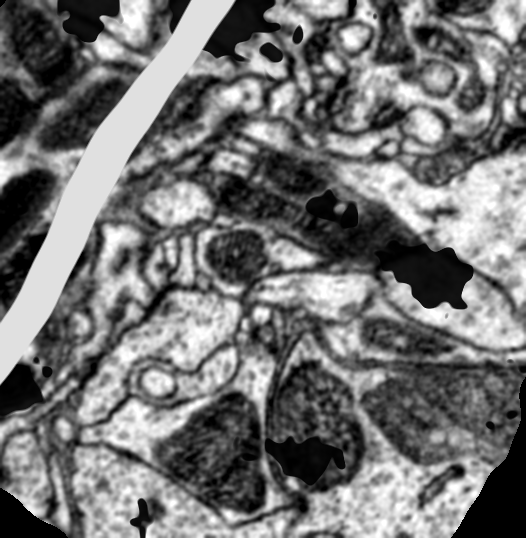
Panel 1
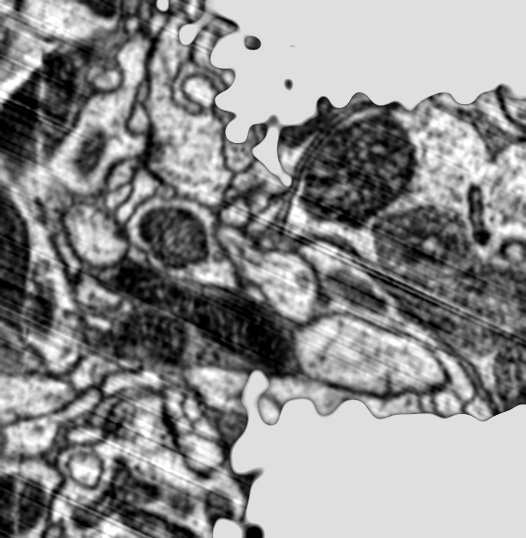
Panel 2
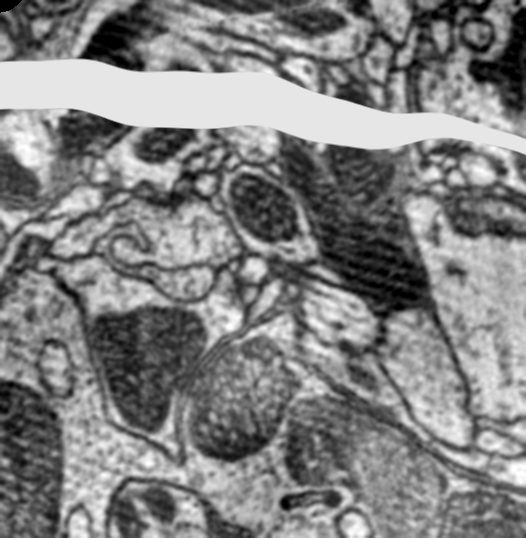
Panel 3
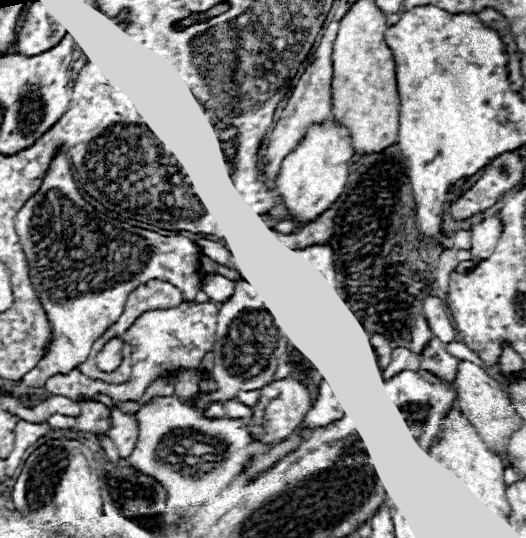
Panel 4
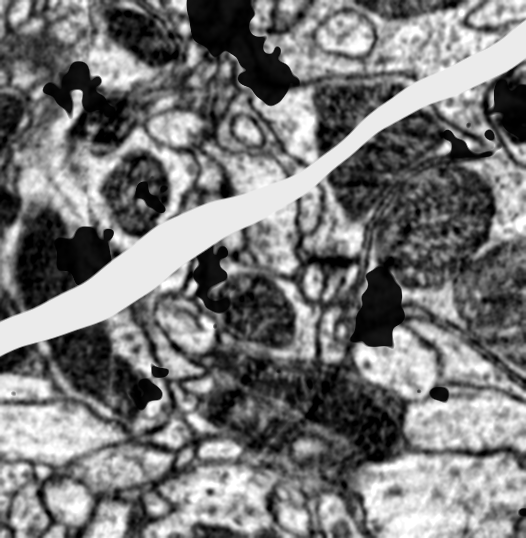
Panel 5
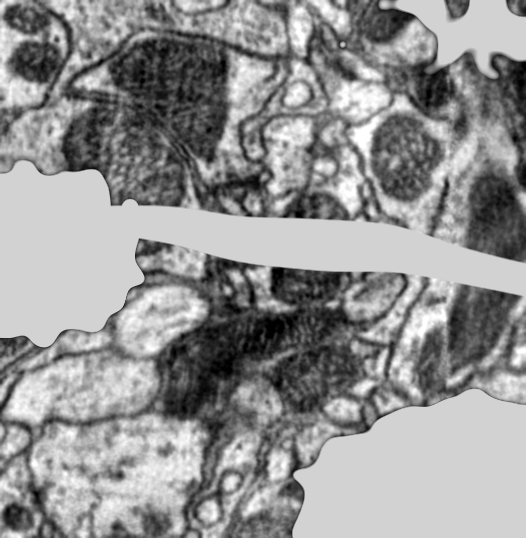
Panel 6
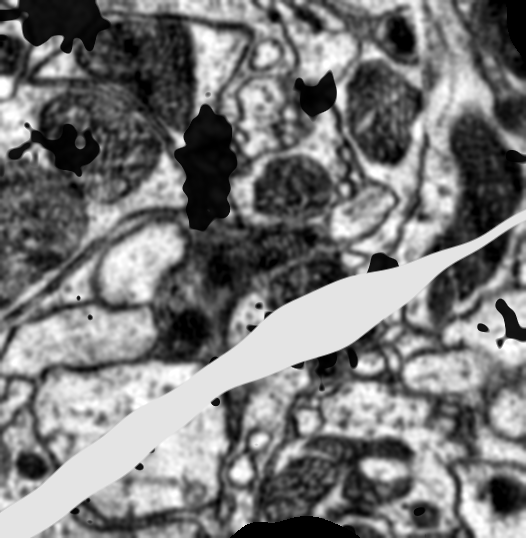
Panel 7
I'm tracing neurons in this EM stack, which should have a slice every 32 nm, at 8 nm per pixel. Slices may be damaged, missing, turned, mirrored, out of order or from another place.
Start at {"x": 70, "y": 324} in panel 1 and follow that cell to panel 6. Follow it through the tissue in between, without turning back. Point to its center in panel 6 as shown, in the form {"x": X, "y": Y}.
{"x": 352, "y": 101}

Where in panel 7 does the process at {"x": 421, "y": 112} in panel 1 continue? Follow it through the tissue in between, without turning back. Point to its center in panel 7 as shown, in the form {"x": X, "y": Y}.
{"x": 308, "y": 423}

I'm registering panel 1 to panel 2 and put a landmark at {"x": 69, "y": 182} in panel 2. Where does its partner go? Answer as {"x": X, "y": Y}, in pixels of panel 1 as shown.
{"x": 126, "y": 225}

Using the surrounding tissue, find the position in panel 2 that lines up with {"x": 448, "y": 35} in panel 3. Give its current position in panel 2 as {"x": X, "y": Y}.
{"x": 80, "y": 441}

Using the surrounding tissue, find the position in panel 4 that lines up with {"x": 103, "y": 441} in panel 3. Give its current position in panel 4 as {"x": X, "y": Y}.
{"x": 0, "y": 205}

